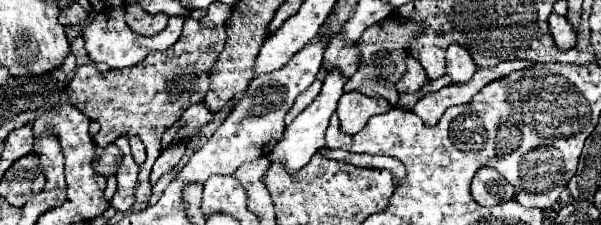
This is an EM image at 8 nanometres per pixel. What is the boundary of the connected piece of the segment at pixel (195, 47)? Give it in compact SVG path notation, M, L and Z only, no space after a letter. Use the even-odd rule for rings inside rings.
M188 18L184 24L184 32L174 44L174 48L164 52L152 52L142 62L122 68L122 70L108 70L100 74L94 64L80 66L72 80L66 86L68 100L72 106L80 106L80 110L92 120L100 124L100 132L93 137L93 142L98 145L108 146L118 136L140 136L146 146L148 158L144 162L142 172L138 174L138 184L134 190L136 204L148 202L152 186L148 184L148 176L152 164L160 156L160 138L166 128L170 128L180 114L192 104L204 100L208 92L208 76L206 72L216 62L220 50L224 48L226 32L224 26L204 26L194 18Z

